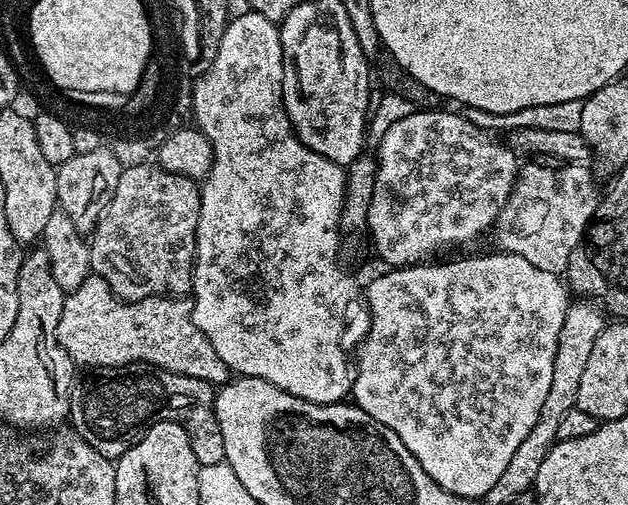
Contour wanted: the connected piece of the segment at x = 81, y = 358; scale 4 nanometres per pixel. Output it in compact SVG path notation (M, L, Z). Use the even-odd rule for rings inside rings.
M94 272L81 280L81 288L70 291L63 299L61 320L57 324L59 343L79 368L93 366L130 366L146 364L165 368L169 372L177 372L185 376L200 378L212 384L223 384L228 381L229 371L226 364L217 356L210 344L205 340L191 342L189 331L189 302L183 296L160 296L146 298L140 302L124 302Z

